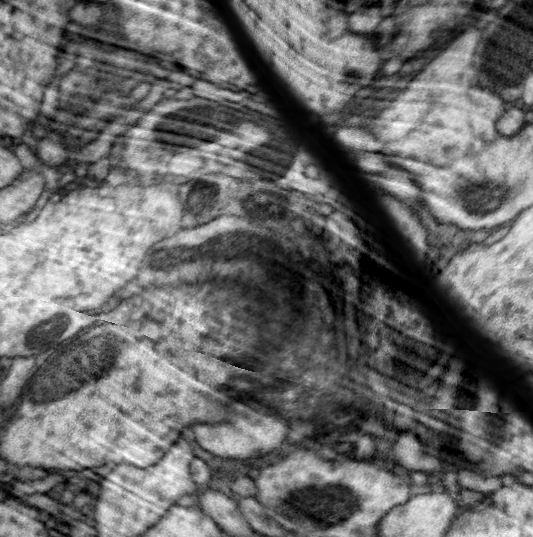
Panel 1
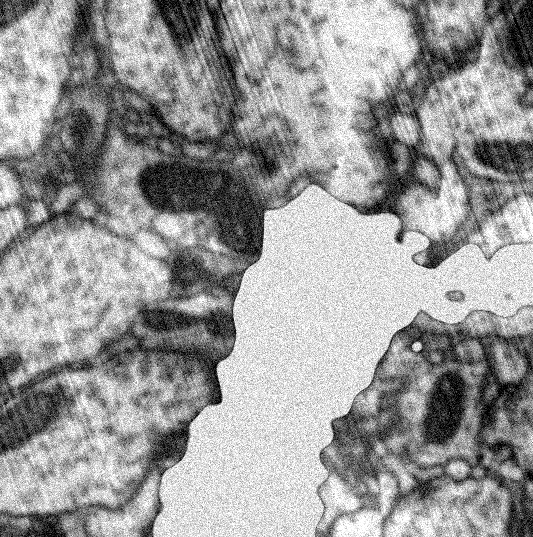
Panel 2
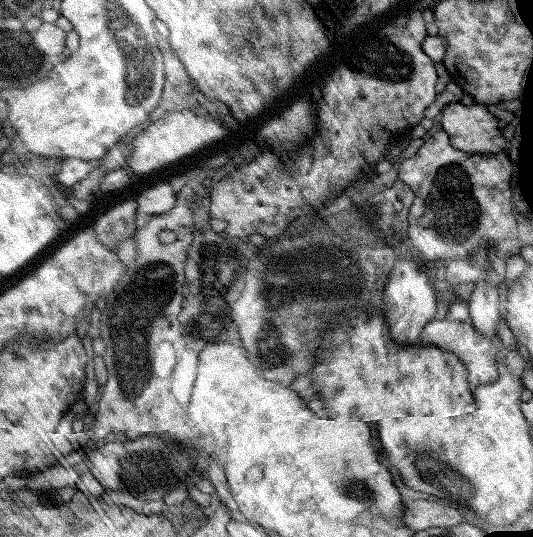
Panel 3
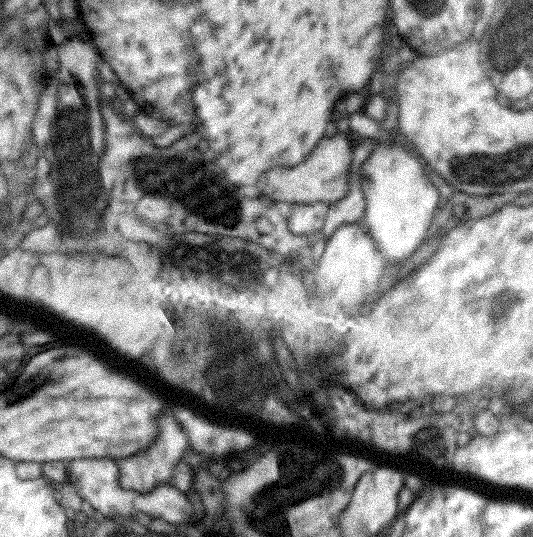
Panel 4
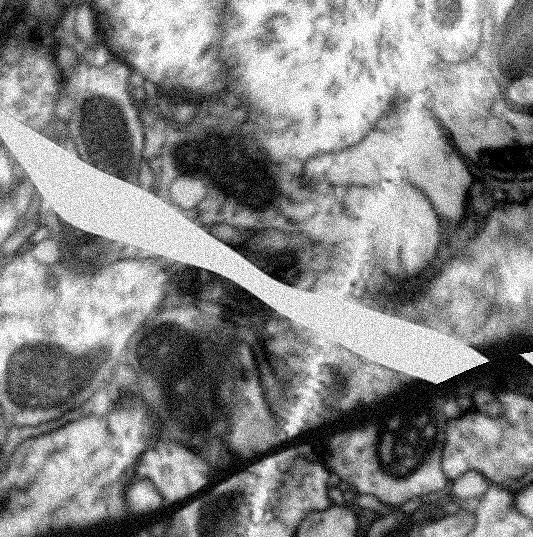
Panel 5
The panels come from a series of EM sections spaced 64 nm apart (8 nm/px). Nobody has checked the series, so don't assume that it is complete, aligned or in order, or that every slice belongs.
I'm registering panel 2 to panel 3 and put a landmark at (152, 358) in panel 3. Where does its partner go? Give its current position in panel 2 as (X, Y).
(174, 214)

